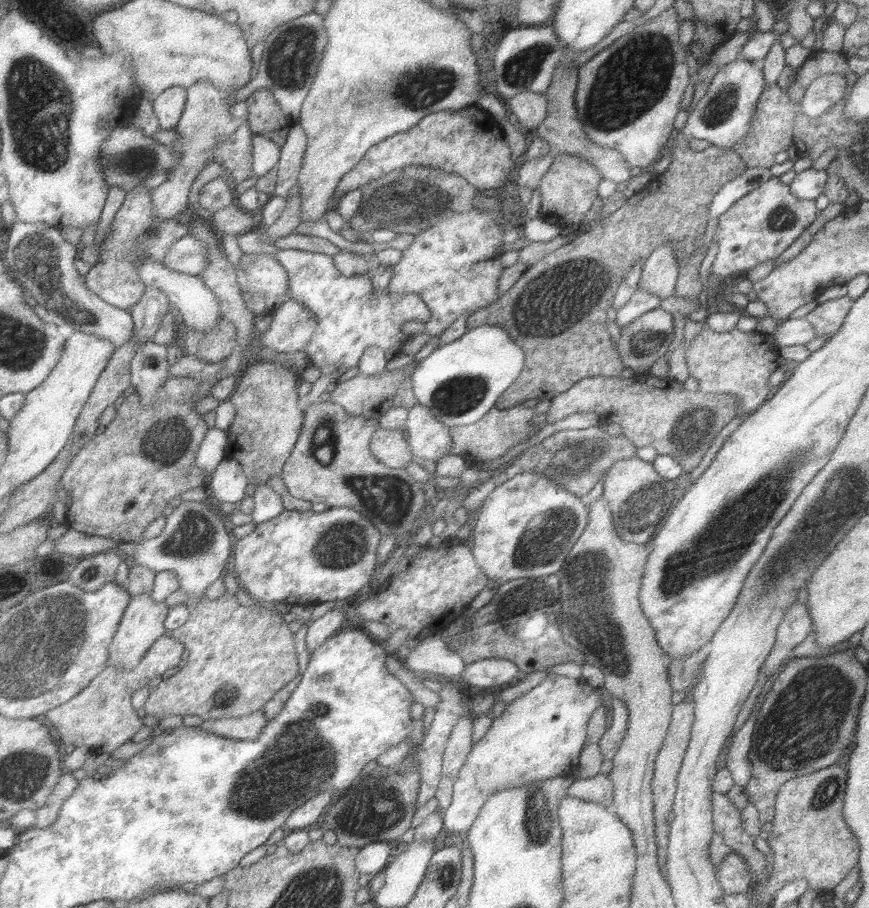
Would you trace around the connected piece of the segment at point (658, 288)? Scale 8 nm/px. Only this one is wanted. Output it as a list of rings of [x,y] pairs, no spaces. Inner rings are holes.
[[[669,246],[657,248],[651,252],[651,258],[643,266],[639,288],[643,292],[657,296],[661,302],[665,298],[671,298],[675,292],[675,282],[679,278],[679,264],[673,256],[673,250]]]

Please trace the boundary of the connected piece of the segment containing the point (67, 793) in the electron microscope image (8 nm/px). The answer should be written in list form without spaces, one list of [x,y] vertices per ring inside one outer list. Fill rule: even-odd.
[[[65,772],[61,776],[61,782],[55,788],[51,800],[47,802],[47,806],[37,812],[37,826],[35,828],[37,830],[51,830],[51,828],[55,828],[55,822],[59,820],[61,810],[63,810],[67,798],[71,798],[77,790],[79,790],[79,780],[73,774]]]

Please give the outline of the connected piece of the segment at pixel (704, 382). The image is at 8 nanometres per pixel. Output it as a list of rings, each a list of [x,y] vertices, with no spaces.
[[[703,324],[701,334],[687,346],[685,368],[699,384],[699,392],[733,394],[739,398],[739,412],[749,416],[773,394],[773,388],[767,388],[767,382],[769,376],[779,368],[775,358],[777,354],[771,348],[769,336],[757,332],[739,332],[735,328],[725,334],[715,334]]]

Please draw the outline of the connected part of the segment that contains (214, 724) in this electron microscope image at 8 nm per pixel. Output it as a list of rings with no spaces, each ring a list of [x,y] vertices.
[[[265,710],[255,712],[251,716],[243,718],[223,718],[223,720],[207,720],[201,722],[201,728],[205,732],[233,738],[233,740],[259,740],[263,736],[263,730],[267,728],[269,720],[265,716]]]

